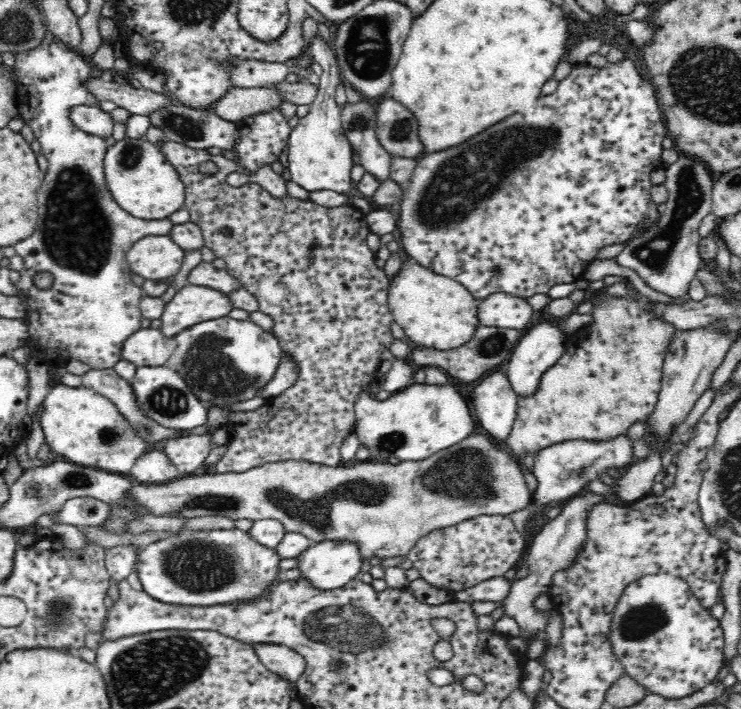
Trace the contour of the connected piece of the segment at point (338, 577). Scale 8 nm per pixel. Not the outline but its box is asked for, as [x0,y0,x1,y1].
[298,540,364,590]

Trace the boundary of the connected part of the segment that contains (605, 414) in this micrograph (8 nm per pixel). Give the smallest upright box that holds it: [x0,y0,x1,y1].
[506,290,675,461]

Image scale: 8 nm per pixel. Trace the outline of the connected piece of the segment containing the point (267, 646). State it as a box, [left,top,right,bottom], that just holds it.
[254,643,306,682]

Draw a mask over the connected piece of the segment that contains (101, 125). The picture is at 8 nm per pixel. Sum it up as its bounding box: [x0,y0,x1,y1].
[70,107,114,138]

